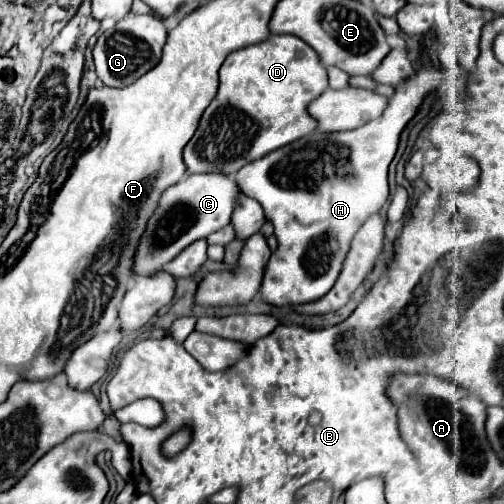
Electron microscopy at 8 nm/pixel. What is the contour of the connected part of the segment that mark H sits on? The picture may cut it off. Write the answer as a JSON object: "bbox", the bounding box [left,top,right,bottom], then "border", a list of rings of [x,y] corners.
{"bbox":[232,62,440,306],"border":[[[426,62],[404,86],[396,88],[386,110],[376,120],[348,132],[314,130],[254,160],[254,164],[246,164],[246,168],[234,176],[240,190],[246,194],[240,194],[232,214],[238,238],[256,234],[266,220],[274,224],[274,236],[278,238],[278,250],[264,270],[260,288],[262,302],[274,306],[306,304],[322,298],[334,286],[348,254],[350,240],[364,220],[378,212],[388,200],[388,166],[396,154],[400,132],[416,114],[422,98],[430,90],[436,90],[440,80],[440,66]]]}

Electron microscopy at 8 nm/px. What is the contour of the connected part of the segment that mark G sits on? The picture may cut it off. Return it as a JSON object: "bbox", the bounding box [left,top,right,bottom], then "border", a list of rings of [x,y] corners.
{"bbox":[94,16,166,88],"border":[[[130,16],[120,20],[112,34],[104,32],[100,34],[96,46],[94,46],[94,64],[96,74],[104,82],[104,86],[110,88],[124,88],[134,84],[140,76],[150,72],[162,56],[162,46],[166,42],[166,28],[158,16]]]}

